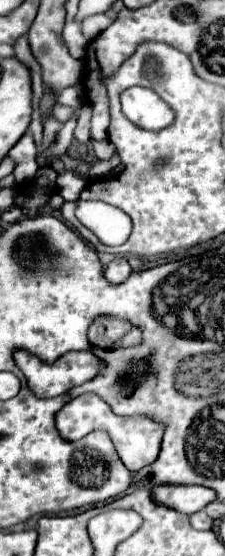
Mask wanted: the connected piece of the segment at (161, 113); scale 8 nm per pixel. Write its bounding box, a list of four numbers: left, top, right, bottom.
[121,87,173,129]

